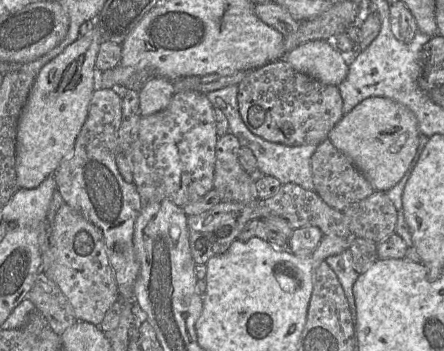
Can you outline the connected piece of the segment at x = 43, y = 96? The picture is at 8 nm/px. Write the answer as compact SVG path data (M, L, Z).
M96 25L45 64L22 110L16 137L16 174L19 188L33 189L53 175L74 149L95 91L95 63L102 41Z

